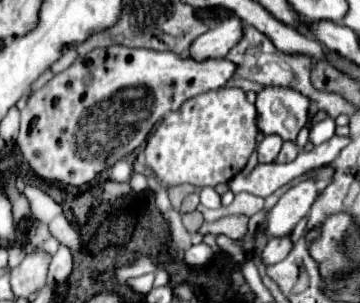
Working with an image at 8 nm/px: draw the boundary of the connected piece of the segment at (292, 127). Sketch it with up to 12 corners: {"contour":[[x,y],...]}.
{"contour":[[288,87],[256,95],[258,131],[296,139],[310,101]]}

